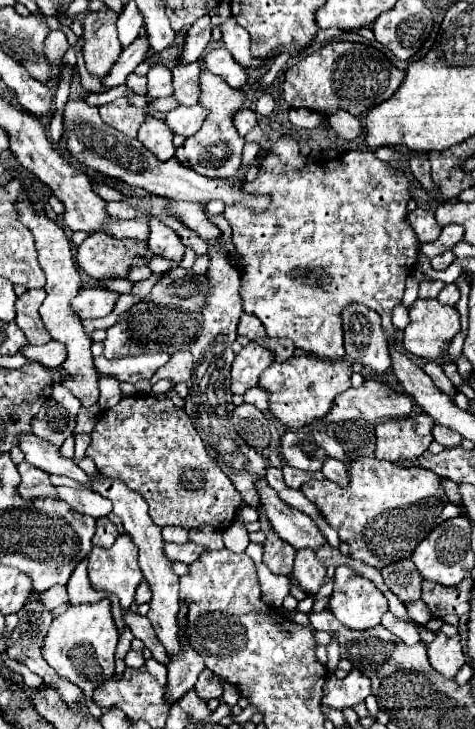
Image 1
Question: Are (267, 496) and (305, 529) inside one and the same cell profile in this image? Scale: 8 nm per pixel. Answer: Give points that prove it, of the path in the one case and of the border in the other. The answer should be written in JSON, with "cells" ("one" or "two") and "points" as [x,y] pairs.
{"cells":"one","points":[[289,513]]}

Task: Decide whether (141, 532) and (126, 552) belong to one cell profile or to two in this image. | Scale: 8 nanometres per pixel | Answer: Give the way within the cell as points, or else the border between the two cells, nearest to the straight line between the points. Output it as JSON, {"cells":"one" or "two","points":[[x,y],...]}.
{"cells":"two","points":[[126,532],[133,538],[134,544],[137,544],[138,564],[141,568],[141,571],[143,572],[144,580]]}

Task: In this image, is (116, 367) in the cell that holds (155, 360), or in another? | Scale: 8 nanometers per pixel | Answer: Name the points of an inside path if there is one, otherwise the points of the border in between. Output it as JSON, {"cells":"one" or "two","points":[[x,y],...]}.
{"cells":"one","points":[[135,363]]}

